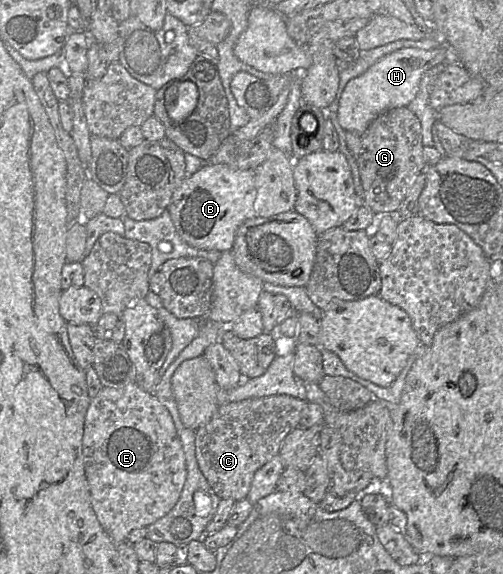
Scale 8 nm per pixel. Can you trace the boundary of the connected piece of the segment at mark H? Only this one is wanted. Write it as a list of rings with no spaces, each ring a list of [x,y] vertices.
[[[444,43],[432,50],[402,48],[381,58],[346,84],[337,111],[339,124],[345,131],[362,133],[383,112],[407,107],[416,97],[425,72],[439,64],[455,61],[453,56],[449,46]]]

